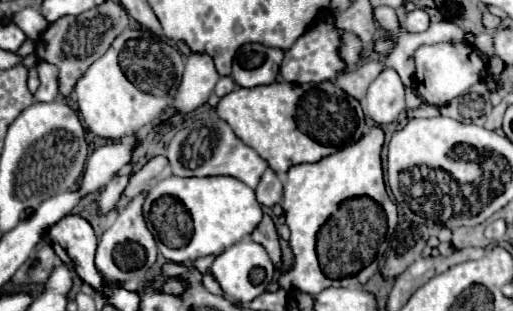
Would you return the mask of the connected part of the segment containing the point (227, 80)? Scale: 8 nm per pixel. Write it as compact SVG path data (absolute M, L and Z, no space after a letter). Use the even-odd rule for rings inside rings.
M221 76L219 82L217 82L217 86L215 86L215 94L217 94L219 98L223 98L225 94L229 94L229 92L235 90L235 88L237 88L237 84L233 84L233 78L231 78L231 76Z

